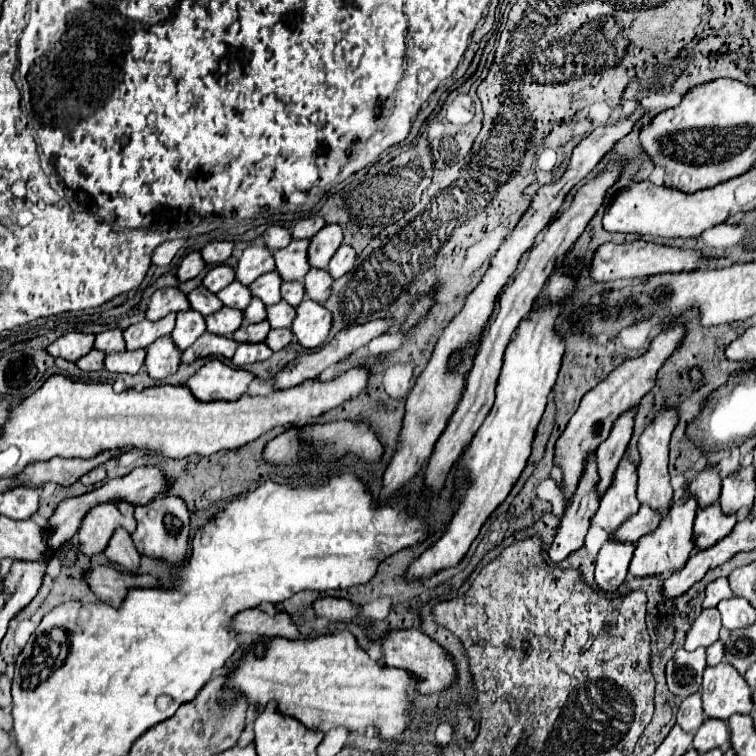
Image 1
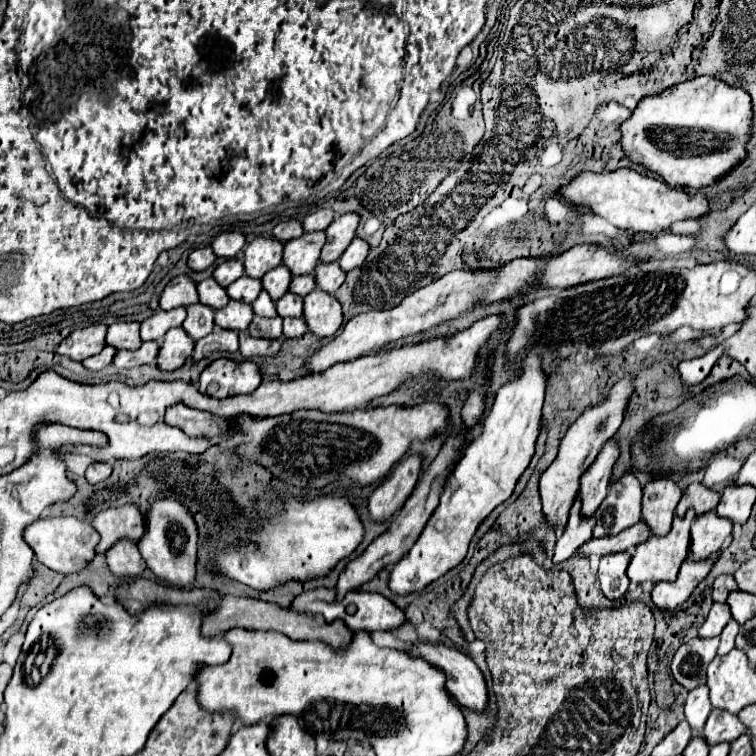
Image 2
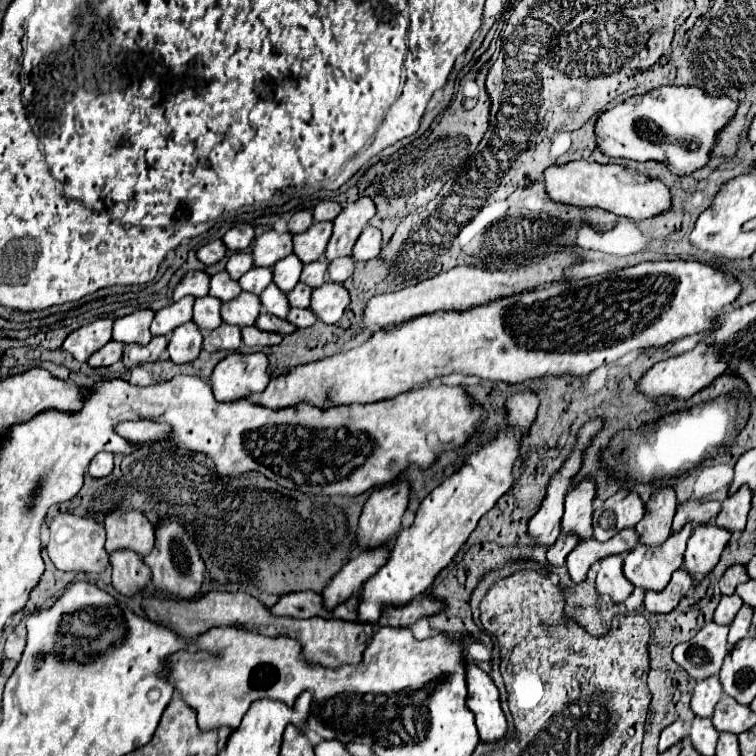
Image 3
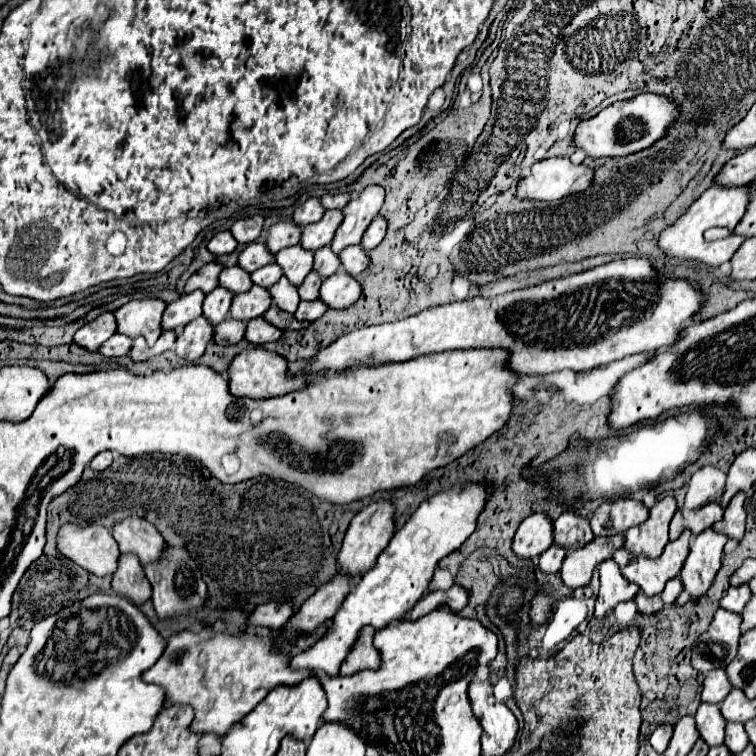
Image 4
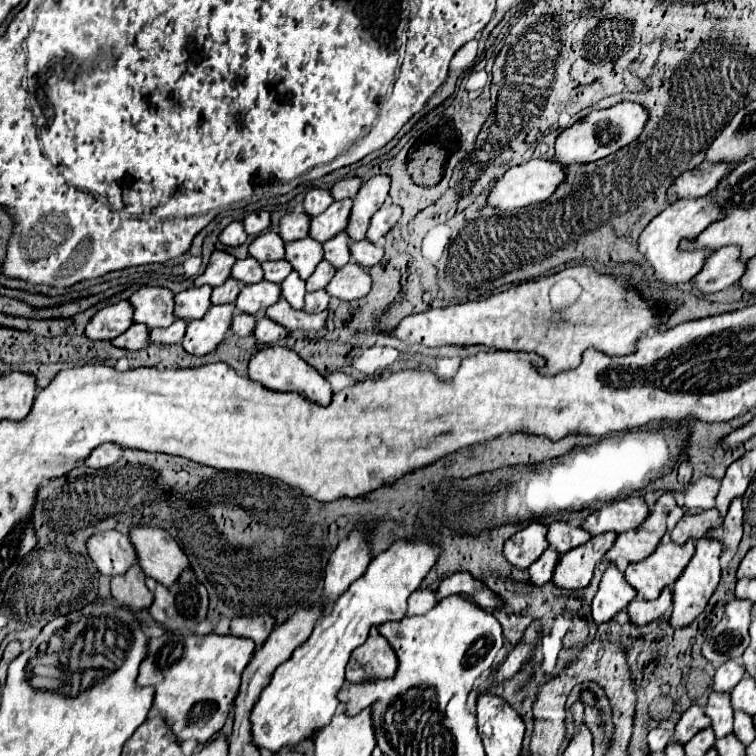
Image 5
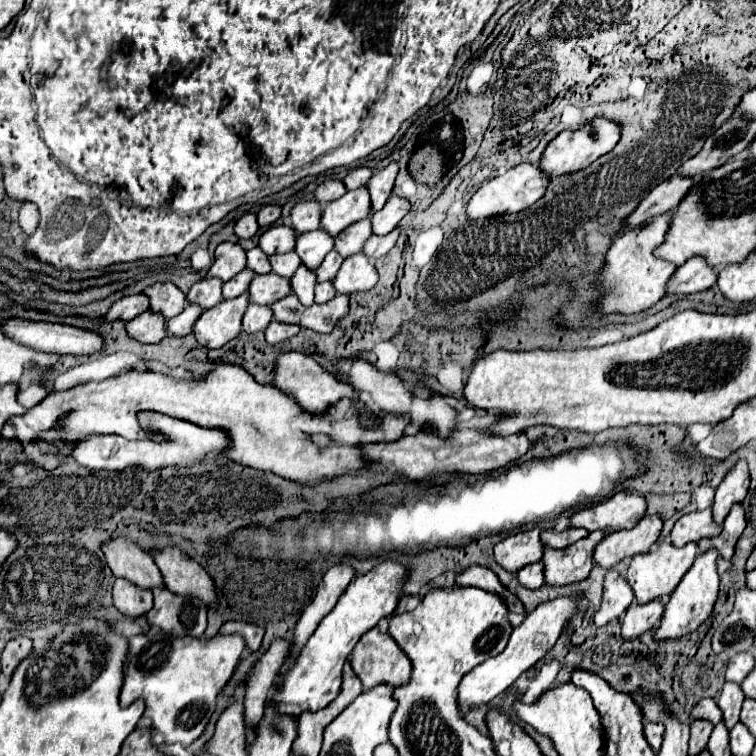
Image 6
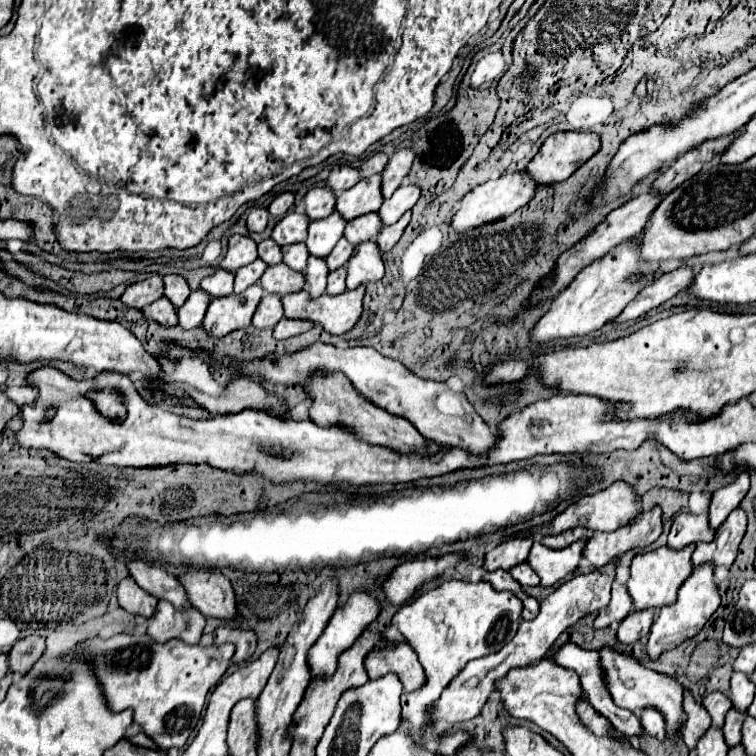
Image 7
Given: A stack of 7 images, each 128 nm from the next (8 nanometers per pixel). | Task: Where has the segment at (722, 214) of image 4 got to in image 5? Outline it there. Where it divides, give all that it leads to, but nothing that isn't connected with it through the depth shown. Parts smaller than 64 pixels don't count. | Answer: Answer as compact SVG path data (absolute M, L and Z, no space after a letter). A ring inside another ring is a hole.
M704 198L704 200L676 200L666 210L662 210L656 218L652 218L648 222L648 226L640 232L638 254L642 254L648 260L658 282L674 286L680 282L688 282L688 280L692 280L692 276L696 276L696 272L700 270L700 264L704 264L704 256L708 256L708 252L712 252L712 250L680 252L678 244L682 238L698 236L712 220L718 220L720 216L722 216L722 212L716 210L712 204L708 204L708 198Z

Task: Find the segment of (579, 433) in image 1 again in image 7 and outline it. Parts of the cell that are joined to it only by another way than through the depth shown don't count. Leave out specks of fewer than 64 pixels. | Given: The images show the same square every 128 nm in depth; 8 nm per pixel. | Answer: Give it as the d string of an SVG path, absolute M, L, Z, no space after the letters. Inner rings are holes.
M512 538L496 548L492 548L486 558L484 558L484 570L494 572L494 570L510 570L512 566L520 564L526 560L528 550L532 546L532 538Z

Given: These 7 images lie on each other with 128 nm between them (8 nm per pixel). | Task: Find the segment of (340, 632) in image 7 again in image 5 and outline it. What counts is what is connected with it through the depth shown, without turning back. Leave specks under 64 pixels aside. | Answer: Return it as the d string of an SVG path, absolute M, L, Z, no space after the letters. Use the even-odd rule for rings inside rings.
M394 542L370 562L368 570L334 602L332 610L314 626L310 638L294 650L288 662L278 666L270 684L264 688L250 716L256 746L272 752L284 746L296 746L332 720L340 706L338 692L344 684L344 668L352 650L364 644L372 626L404 618L408 596L420 586L436 558L438 548L428 542Z

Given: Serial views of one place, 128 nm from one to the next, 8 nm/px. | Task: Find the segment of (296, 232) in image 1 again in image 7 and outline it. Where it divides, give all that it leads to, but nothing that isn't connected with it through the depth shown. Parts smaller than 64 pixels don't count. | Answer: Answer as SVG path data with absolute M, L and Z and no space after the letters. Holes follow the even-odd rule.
M378 152L378 154L370 156L370 158L368 158L368 160L366 160L366 162L360 166L362 178L366 178L366 176L372 176L372 174L376 174L376 172L382 172L382 170L386 168L388 160L390 160L390 156L388 156L386 152Z

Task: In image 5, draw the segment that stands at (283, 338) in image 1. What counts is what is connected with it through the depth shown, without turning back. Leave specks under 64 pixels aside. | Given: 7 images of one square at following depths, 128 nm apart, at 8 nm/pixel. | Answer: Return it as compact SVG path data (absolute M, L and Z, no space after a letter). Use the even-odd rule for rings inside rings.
M316 290L316 292L308 292L306 294L306 304L304 310L306 312L322 312L326 310L330 304L330 296L326 290Z

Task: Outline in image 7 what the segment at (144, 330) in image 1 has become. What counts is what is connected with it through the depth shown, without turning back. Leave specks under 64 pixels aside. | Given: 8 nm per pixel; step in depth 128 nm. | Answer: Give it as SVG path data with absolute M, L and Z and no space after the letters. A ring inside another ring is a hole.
M218 268L212 276L206 276L200 282L200 288L204 292L208 292L212 298L216 298L216 296L228 296L228 294L234 292L234 274L224 270L224 268Z

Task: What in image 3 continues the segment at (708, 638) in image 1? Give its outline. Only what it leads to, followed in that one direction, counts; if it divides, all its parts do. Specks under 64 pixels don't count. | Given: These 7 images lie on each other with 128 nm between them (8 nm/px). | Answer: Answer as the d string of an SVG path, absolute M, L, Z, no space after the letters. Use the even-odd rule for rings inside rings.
M732 594L732 596L722 596L722 600L720 600L720 604L718 604L716 612L714 612L714 620L716 620L718 624L730 624L730 622L734 620L736 612L740 610L740 606L742 606L740 596L736 596L736 594Z

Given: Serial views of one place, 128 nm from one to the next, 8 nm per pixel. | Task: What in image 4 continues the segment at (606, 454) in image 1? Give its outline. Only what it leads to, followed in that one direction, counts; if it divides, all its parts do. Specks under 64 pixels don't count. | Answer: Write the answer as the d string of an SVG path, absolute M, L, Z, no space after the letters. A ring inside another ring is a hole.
M572 510L564 512L554 522L554 544L558 544L564 550L578 550L586 546L594 538L588 520L582 520L574 516Z

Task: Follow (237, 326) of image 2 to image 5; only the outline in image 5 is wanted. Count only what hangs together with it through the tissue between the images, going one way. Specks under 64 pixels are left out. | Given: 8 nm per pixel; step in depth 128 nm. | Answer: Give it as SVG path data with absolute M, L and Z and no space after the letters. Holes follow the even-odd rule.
M260 280L256 284L248 284L240 290L240 296L236 300L236 310L246 314L262 314L268 306L276 304L280 300L282 292L280 286L268 280Z

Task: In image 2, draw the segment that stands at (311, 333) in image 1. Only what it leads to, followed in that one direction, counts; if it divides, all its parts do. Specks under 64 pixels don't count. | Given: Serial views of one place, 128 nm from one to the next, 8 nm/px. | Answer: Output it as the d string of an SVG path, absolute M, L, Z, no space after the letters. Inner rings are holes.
M316 288L308 296L304 296L304 318L310 332L314 332L316 336L332 336L344 320L342 304L332 294Z

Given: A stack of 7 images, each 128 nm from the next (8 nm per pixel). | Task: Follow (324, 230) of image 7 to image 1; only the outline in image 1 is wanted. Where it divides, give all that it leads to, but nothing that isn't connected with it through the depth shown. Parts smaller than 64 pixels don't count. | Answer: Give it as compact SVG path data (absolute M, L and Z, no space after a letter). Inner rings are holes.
M274 270L274 272L268 272L264 276L260 276L258 280L254 280L250 284L250 290L254 296L258 296L266 306L270 304L276 304L280 300L280 286L282 286L282 278L280 274Z

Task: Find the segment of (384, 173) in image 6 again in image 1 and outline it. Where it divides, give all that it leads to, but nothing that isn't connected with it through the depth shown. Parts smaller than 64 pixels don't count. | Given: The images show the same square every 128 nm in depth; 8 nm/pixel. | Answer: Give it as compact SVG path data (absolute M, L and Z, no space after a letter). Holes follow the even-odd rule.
M328 224L324 226L314 238L308 248L308 260L310 266L316 268L328 268L328 260L336 254L344 240L344 230L340 224Z

